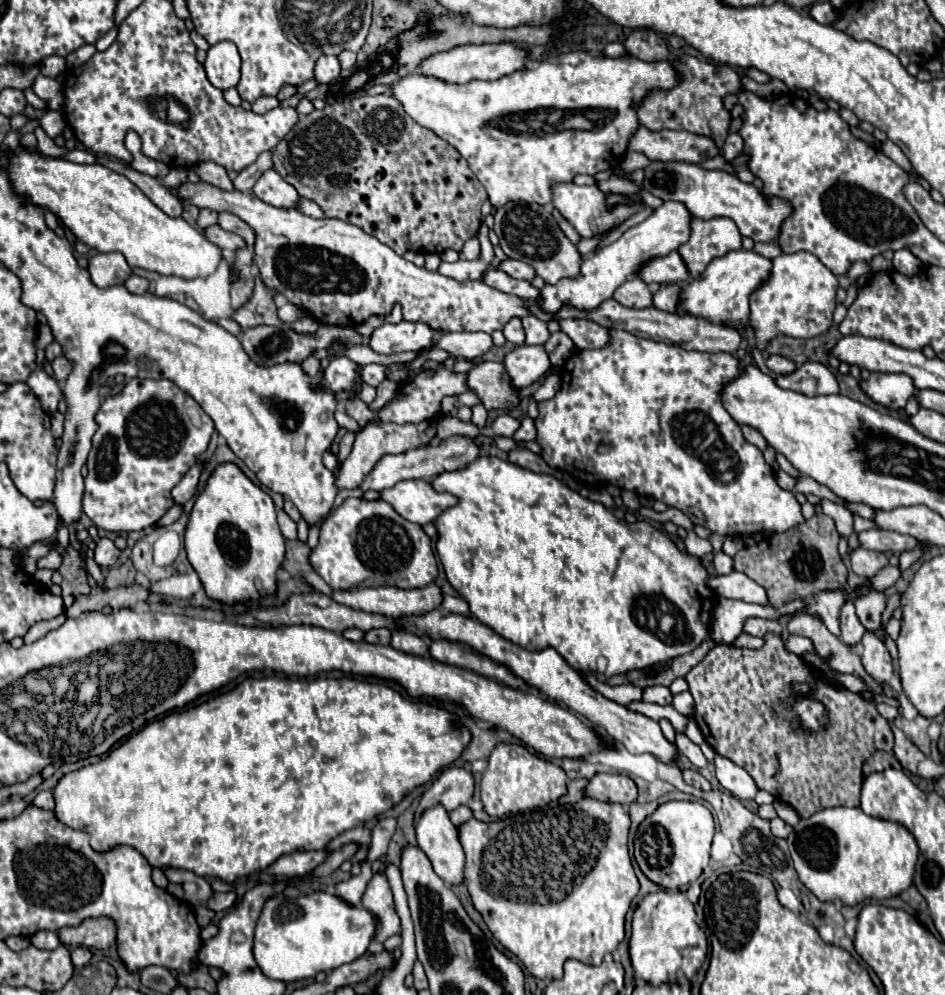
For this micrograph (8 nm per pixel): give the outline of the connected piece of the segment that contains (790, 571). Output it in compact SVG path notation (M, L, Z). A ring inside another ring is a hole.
M820 513L786 533L762 539L754 547L744 547L734 555L734 569L760 583L768 593L770 605L780 607L792 599L808 597L824 589L846 587L848 571L838 555L838 541L840 533L836 531L834 521Z

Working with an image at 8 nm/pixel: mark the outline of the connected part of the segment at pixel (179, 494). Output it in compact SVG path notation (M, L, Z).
M194 465L184 477L182 481L172 489L172 501L176 505L184 505L192 495L194 495L194 489L198 485L198 477L200 477L200 465Z

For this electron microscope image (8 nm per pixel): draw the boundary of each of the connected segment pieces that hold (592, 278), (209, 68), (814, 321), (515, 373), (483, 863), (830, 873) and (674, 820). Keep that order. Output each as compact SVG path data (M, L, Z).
M666 201L660 205L646 221L642 221L636 227L630 227L622 233L622 237L600 251L592 253L582 261L580 275L574 279L560 279L556 285L544 285L538 293L538 307L546 313L558 313L564 305L570 305L580 311L592 311L598 309L606 299L612 297L612 293L630 277L638 275L640 267L656 257L664 257L670 251L676 251L682 243L690 237L690 215L688 209L682 203Z
M220 41L208 49L208 57L204 61L204 69L208 81L216 89L236 87L240 81L240 55L232 41Z
M800 251L772 259L768 279L750 297L750 325L756 335L758 351L762 353L778 335L808 339L826 333L836 309L836 289L838 279L812 253Z
M520 345L514 351L506 353L504 367L510 377L510 385L520 389L538 381L550 369L550 359L544 347Z
M584 797L572 805L558 805L556 803L556 805L550 805L546 809L514 815L514 817L508 817L502 821L492 821L492 823L482 823L482 821L472 817L468 823L464 823L464 827L458 827L460 843L462 843L464 853L466 853L466 869L464 869L466 887L470 891L474 907L482 913L492 935L510 953L514 953L524 963L528 973L532 973L534 977L538 977L538 979L560 979L562 965L566 959L578 959L578 961L588 963L588 965L600 965L604 955L612 953L618 947L618 943L624 939L626 913L630 909L630 901L638 895L638 889L640 889L638 877L634 873L630 855L628 855L628 829L630 829L630 817L628 817L628 811L620 803L602 803L602 801L596 801L590 797Z
M832 807L818 811L808 819L800 819L788 835L788 849L794 867L800 875L800 881L820 901L834 901L838 897L844 905L856 905L866 899L886 899L900 895L912 885L914 867L918 859L918 843L904 825L870 817L860 807Z
M668 801L640 823L634 837L634 857L650 881L676 889L700 877L710 861L712 835L714 819L704 805L696 801Z

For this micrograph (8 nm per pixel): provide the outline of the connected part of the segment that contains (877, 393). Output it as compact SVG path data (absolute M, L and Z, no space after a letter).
M872 373L868 379L860 379L860 389L878 405L900 411L906 407L908 397L916 391L912 379L900 373Z

